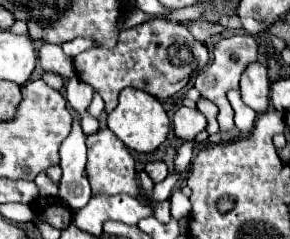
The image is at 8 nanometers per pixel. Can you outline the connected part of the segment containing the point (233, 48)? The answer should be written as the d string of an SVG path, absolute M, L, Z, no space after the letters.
M231 35L231 37L223 37L215 49L213 49L213 63L201 71L195 79L195 87L201 91L201 97L213 101L219 107L219 133L225 133L229 129L233 129L233 109L227 101L227 93L231 89L239 89L239 81L243 71L249 67L249 63L259 59L259 43L255 37L251 35Z

